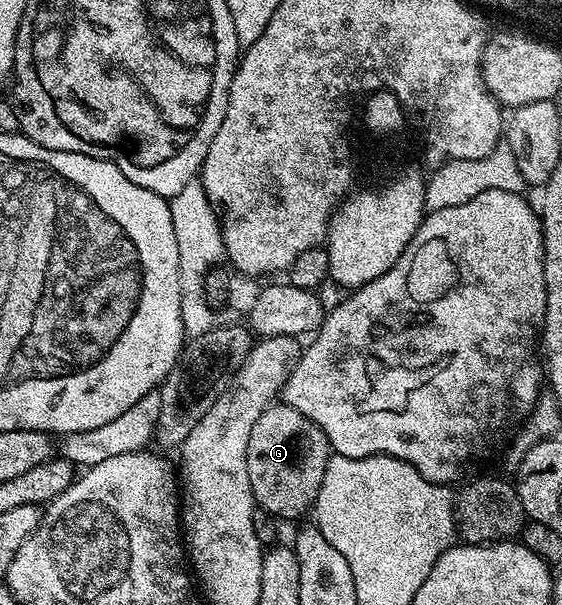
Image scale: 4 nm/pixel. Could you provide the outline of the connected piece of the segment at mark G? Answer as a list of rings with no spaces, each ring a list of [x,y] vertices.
[[[266,412],[255,420],[255,428],[251,428],[251,436],[247,436],[247,476],[251,476],[251,492],[254,503],[260,509],[273,515],[274,519],[297,518],[314,509],[321,477],[329,463],[331,447],[327,436],[307,416],[284,412],[273,414]]]

